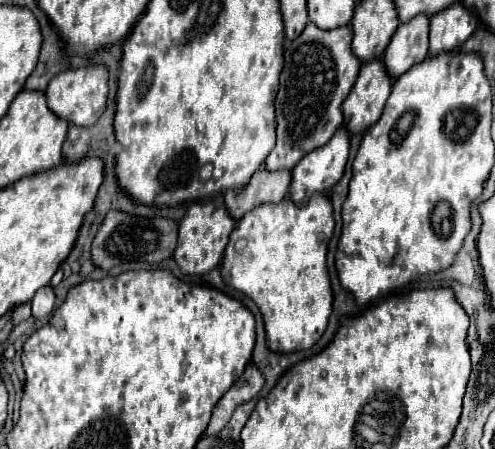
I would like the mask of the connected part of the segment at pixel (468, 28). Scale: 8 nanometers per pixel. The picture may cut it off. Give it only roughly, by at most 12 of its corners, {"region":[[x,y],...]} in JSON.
{"region":[[460,1],[430,17],[430,57],[456,51],[478,17]]}

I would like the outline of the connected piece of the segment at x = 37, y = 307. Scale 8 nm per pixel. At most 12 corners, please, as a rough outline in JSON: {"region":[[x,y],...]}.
{"region":[[46,286],[32,299],[32,317],[48,317],[55,309],[53,288]]}

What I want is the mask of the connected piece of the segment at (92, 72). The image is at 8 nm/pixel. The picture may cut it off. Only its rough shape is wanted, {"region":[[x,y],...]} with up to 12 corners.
{"region":[[68,69],[46,87],[52,113],[90,127],[106,109],[108,69]]}

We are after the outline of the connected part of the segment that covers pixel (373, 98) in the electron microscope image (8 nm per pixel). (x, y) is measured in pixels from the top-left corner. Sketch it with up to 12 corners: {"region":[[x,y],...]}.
{"region":[[382,61],[364,63],[342,103],[350,135],[374,125],[392,79]]}

